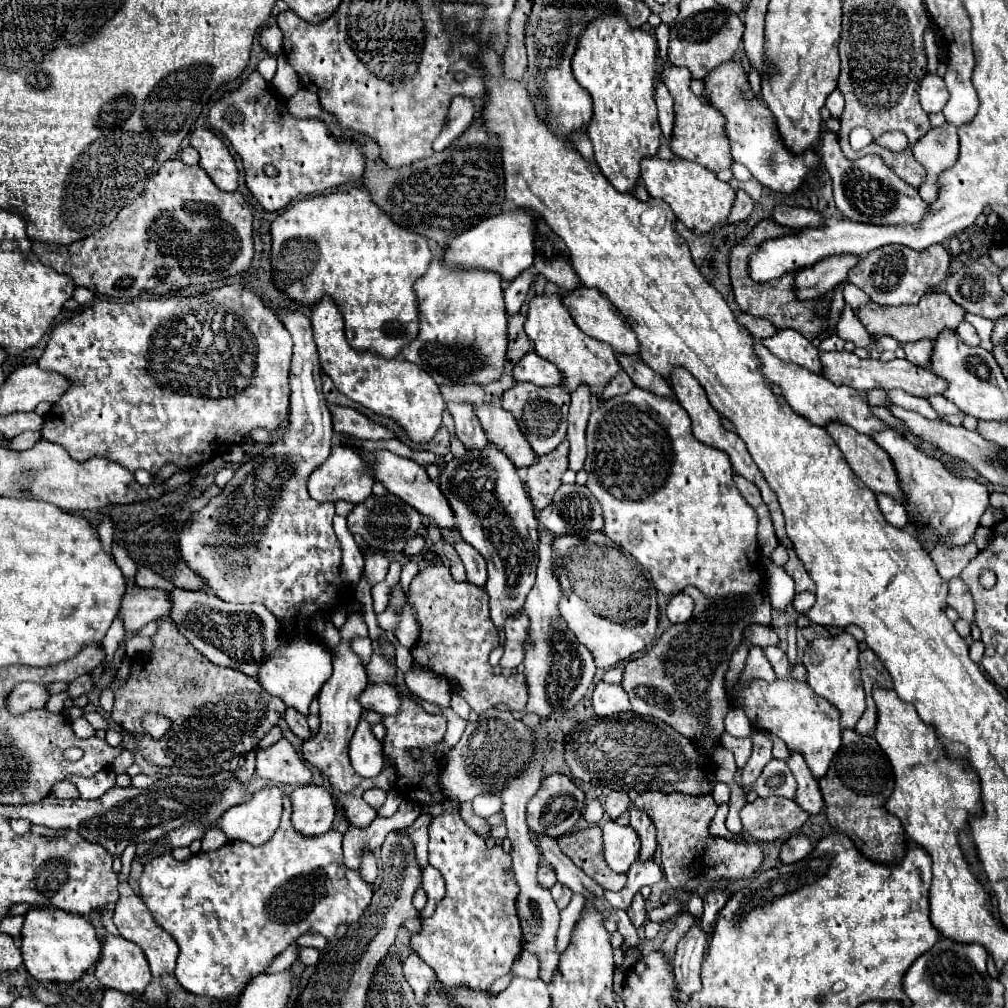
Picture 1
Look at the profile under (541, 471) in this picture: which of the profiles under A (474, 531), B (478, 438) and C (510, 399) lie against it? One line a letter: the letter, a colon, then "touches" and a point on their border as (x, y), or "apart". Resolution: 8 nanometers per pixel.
A: touches (527, 495)
B: apart
C: touches (553, 449)

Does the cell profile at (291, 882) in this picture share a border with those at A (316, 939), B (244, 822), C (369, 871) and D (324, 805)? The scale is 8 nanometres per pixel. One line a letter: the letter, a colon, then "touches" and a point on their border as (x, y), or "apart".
A: touches (315, 932)
B: touches (273, 833)
C: touches (363, 877)
D: touches (295, 828)

